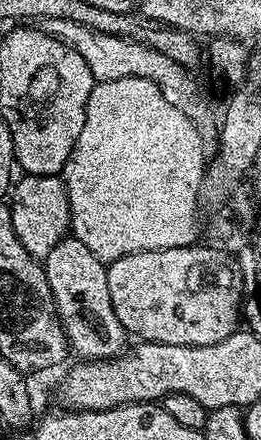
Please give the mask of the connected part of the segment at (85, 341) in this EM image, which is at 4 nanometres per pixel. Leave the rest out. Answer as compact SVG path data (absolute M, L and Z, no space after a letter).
M67 235L55 243L55 247L51 247L49 254L43 258L43 264L70 350L74 354L77 352L78 358L87 361L102 361L122 352L126 348L127 334L111 307L106 262L91 255L91 251L87 251L77 237Z

